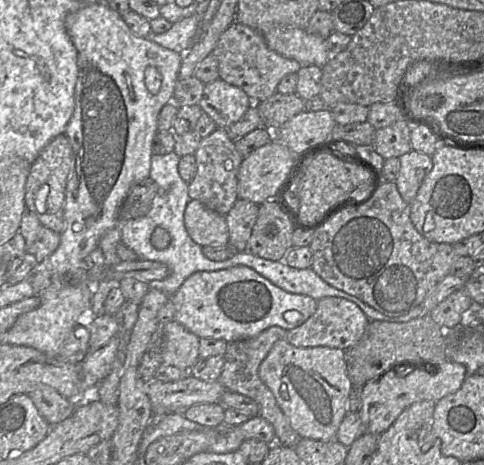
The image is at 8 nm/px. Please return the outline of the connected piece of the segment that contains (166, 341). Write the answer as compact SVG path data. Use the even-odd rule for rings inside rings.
M175 320L163 325L162 332L162 362L189 371L199 358L200 338Z

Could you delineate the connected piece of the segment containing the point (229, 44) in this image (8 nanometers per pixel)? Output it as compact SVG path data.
M236 21L221 35L212 54L218 60L219 79L242 89L253 102L262 102L277 93L282 78L302 68L299 62L271 50L259 31Z

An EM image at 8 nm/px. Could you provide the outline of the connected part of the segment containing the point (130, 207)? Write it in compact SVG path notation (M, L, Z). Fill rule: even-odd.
M149 176L134 184L121 204L118 224L145 216L152 206L157 189L157 184Z

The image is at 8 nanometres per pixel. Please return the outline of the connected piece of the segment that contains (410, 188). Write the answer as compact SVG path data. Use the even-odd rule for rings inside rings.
M414 149L399 159L400 170L395 183L402 198L410 204L425 176L433 169L433 160L432 156Z

